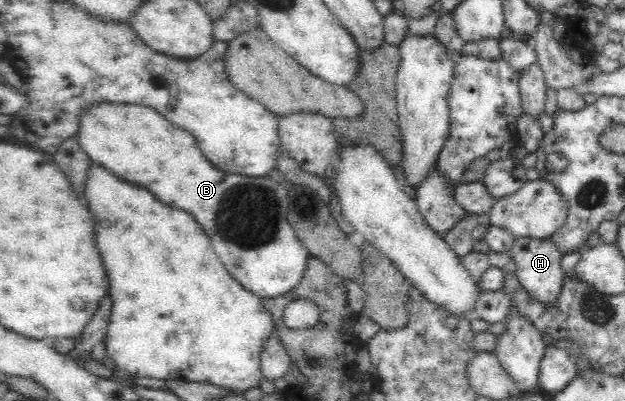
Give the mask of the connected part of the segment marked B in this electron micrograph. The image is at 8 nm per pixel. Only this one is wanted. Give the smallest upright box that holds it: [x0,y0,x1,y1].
[75,104,310,298]

